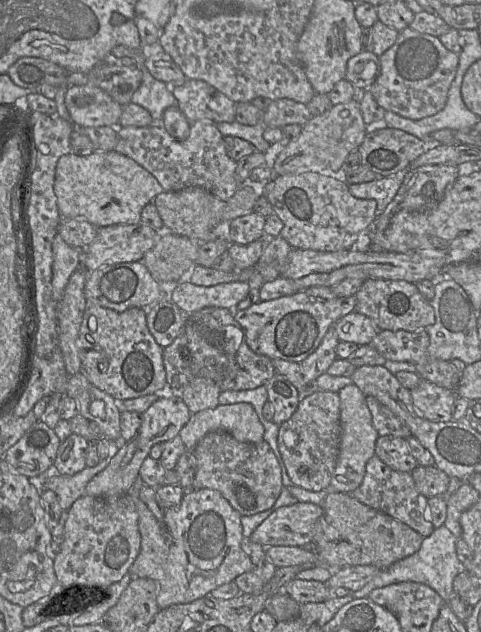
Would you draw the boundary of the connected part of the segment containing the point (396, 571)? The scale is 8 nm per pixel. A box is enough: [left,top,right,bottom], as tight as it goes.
[350,525,464,602]

